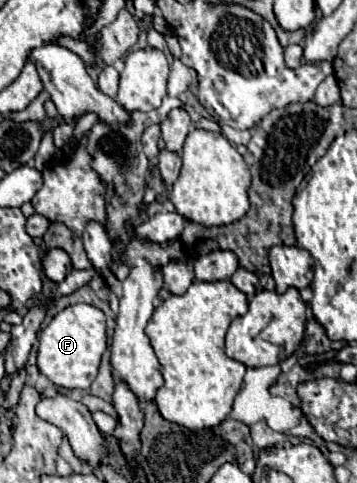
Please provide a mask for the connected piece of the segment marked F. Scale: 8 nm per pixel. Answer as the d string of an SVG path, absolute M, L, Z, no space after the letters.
M87 303L69 305L59 311L41 331L37 351L39 371L47 375L47 379L57 387L89 389L89 385L97 377L101 355L107 349L105 339L105 315L101 309Z

